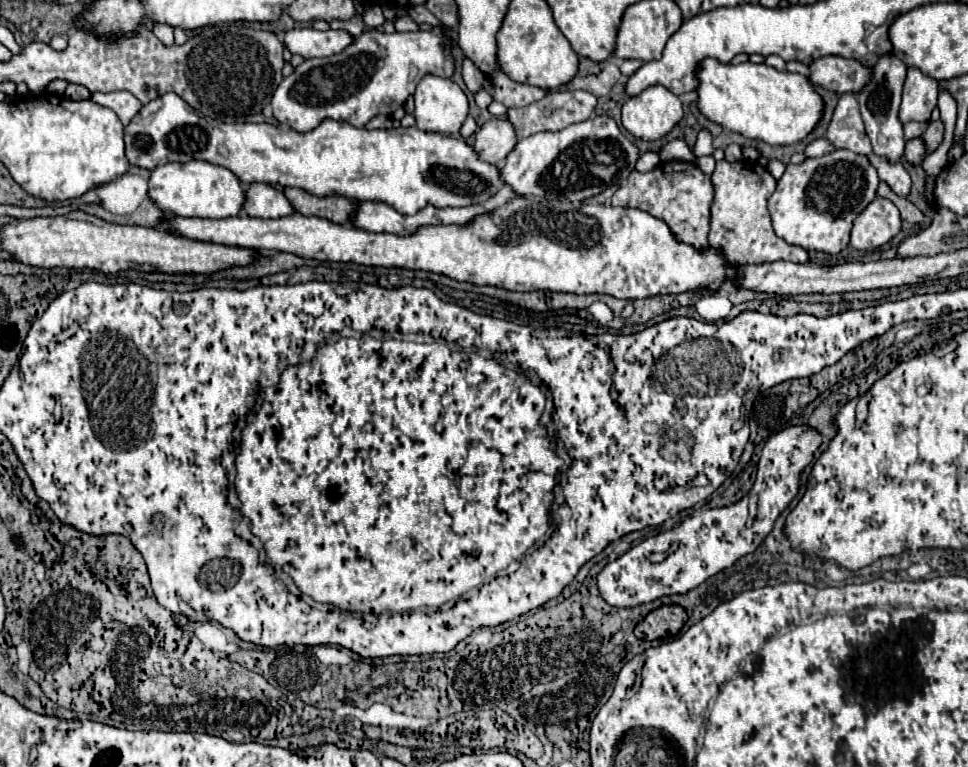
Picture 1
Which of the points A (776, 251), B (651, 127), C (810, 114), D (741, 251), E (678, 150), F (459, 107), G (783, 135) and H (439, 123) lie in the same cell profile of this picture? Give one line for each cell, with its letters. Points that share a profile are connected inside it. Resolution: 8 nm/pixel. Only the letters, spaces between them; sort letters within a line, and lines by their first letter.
A D
B
C G
E
F H

